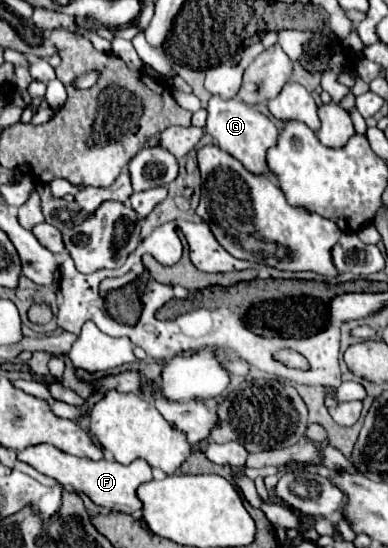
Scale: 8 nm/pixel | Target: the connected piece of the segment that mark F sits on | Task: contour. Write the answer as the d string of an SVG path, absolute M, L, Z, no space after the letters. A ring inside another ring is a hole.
M51 444L27 446L27 450L17 452L17 460L31 464L37 472L57 480L65 488L71 486L73 490L87 494L99 506L105 506L105 508L117 510L117 512L127 512L127 514L133 514L133 512L141 510L141 502L137 500L135 490L137 490L139 484L151 480L151 468L145 460L135 460L127 466L123 466L119 462L109 462L109 460L93 462L93 460L87 460L87 458L65 454Z

